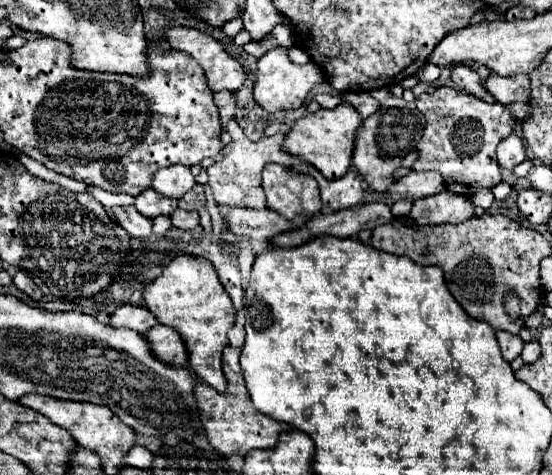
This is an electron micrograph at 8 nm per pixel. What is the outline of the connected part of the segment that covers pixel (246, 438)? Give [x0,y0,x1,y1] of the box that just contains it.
[194,347,290,457]

